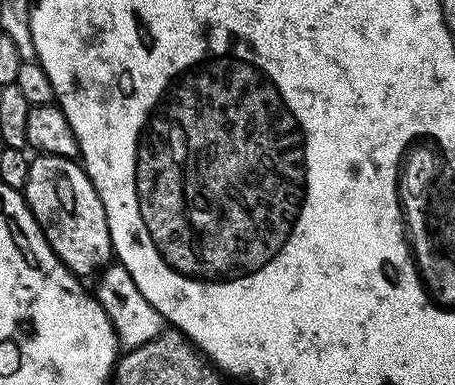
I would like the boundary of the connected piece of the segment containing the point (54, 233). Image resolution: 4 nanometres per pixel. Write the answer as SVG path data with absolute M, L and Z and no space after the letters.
M35 154L30 161L24 194L30 212L36 217L48 245L70 272L79 277L87 277L86 275L90 274L93 276L111 262L114 246L110 240L108 217L104 213L102 199L96 193L94 182L75 160L55 155Z

